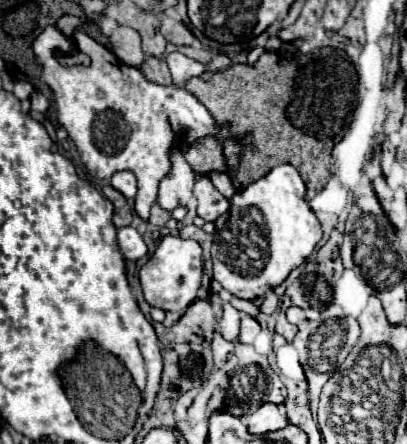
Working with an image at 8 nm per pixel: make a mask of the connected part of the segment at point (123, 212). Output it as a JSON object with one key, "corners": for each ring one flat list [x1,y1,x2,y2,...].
{"corners":[[104,186,102,192,114,204,114,208,116,208,116,212,114,212,114,226,116,228,128,226,132,222,132,208,130,208,128,200,118,190,114,190,112,186]]}

